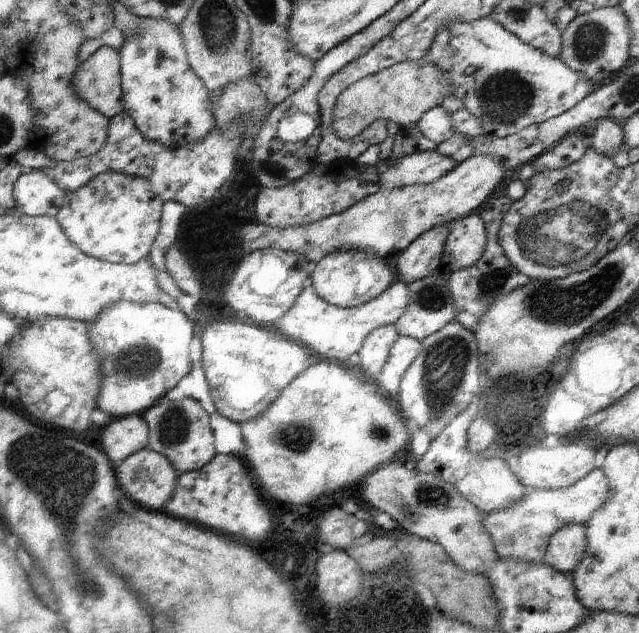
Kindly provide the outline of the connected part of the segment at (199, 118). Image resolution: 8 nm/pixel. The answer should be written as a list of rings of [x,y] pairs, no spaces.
[[[142,18],[134,31],[123,37],[118,53],[120,55],[121,82],[125,109],[136,124],[138,133],[148,141],[155,141],[169,148],[179,148],[204,139],[215,126],[213,100],[204,81],[194,73],[188,63],[187,53],[180,30],[168,21]]]

